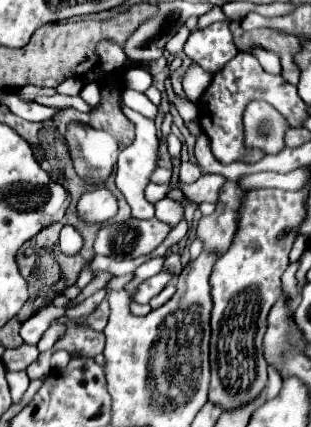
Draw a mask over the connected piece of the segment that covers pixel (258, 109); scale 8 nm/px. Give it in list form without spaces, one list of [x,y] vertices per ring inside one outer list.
[[[251,102],[249,110],[245,110],[243,122],[249,148],[261,148],[267,154],[277,154],[283,150],[287,122],[281,120],[281,114],[271,110],[267,102]]]

